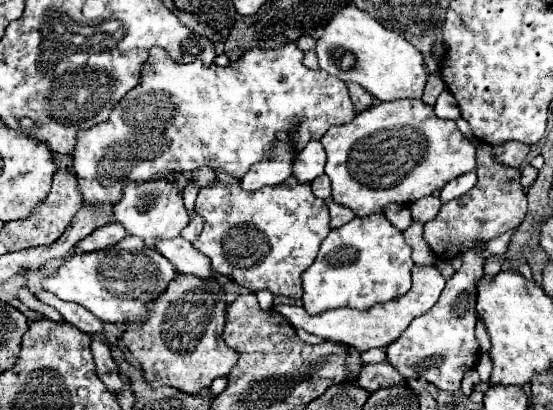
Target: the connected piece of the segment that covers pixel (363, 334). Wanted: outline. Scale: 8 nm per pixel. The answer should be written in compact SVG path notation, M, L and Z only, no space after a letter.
M414 266L412 268L412 288L404 296L400 296L400 300L378 304L376 308L368 308L368 312L360 312L354 308L332 308L320 316L308 316L308 312L304 312L302 306L290 306L290 304L274 304L274 310L286 316L286 320L294 328L304 328L306 332L312 332L324 340L344 342L356 348L358 352L366 352L370 348L384 348L392 344L416 316L428 312L436 304L440 292L444 290L444 284L446 280L442 278L436 266Z

